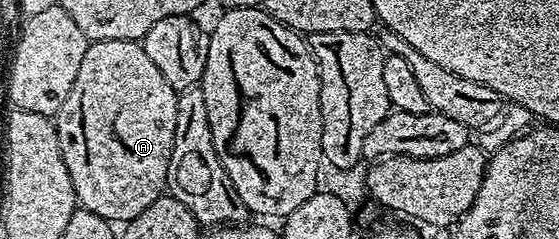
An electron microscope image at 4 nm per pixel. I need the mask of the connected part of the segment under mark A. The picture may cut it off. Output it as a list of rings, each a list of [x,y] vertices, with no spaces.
[[[109,39],[88,44],[73,91],[69,91],[69,99],[65,99],[54,118],[61,155],[73,183],[75,200],[82,208],[112,223],[128,223],[165,193],[173,131],[177,131],[178,98],[177,90],[165,83],[165,75],[157,71],[140,42]]]

